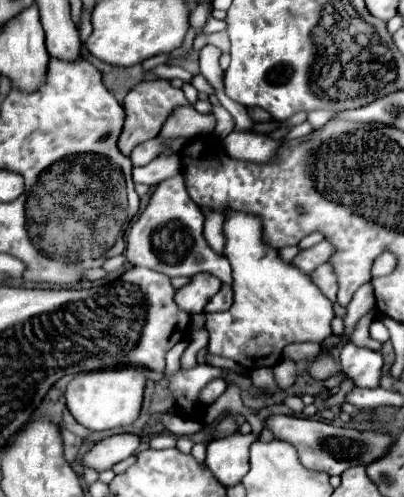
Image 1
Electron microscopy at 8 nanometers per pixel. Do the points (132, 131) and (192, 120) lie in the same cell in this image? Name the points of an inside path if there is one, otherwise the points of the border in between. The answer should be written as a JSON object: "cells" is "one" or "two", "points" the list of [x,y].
{"cells":"two","points":[[158,136],[164,123],[176,109],[192,105]]}

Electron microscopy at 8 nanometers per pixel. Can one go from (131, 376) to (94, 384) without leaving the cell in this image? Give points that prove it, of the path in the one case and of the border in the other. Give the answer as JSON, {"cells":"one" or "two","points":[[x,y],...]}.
{"cells":"one","points":[[112,379]]}

